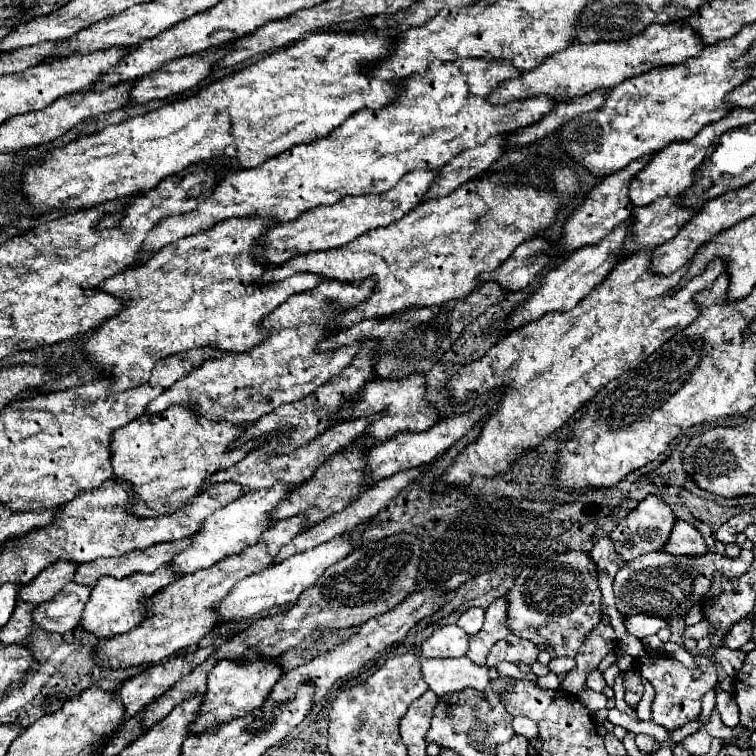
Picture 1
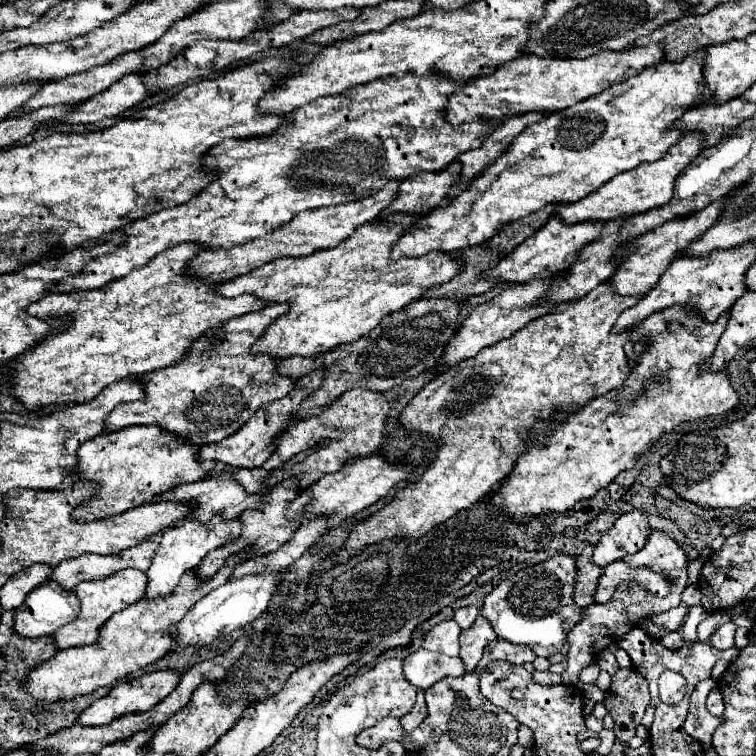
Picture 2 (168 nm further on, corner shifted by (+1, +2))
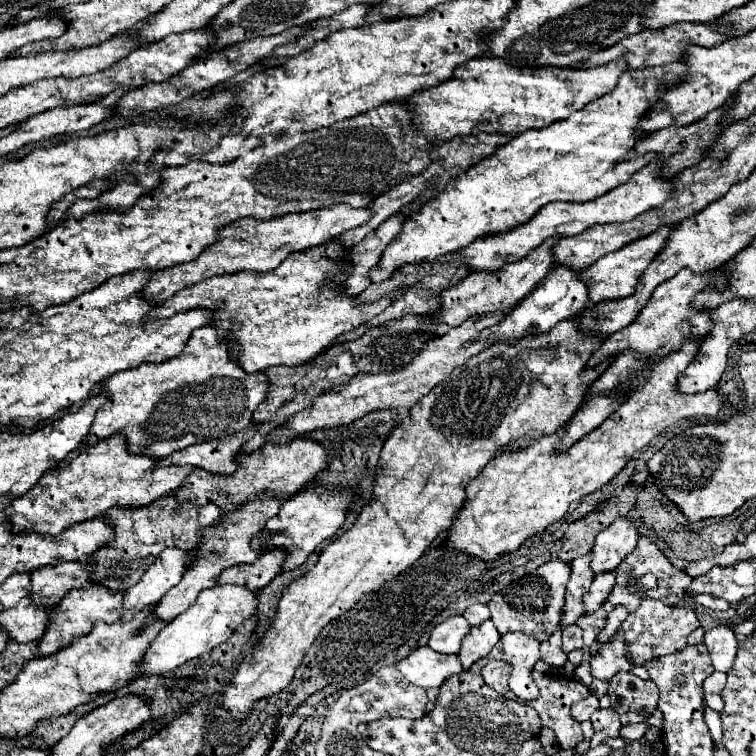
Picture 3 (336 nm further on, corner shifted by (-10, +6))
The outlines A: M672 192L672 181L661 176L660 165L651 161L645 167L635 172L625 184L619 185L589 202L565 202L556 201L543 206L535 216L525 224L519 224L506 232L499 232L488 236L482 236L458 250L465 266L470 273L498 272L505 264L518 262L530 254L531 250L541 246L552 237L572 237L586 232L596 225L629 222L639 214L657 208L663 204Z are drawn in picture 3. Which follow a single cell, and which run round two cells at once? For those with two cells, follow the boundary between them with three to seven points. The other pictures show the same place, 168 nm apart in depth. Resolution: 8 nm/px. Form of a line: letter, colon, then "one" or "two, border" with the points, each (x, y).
A: one

